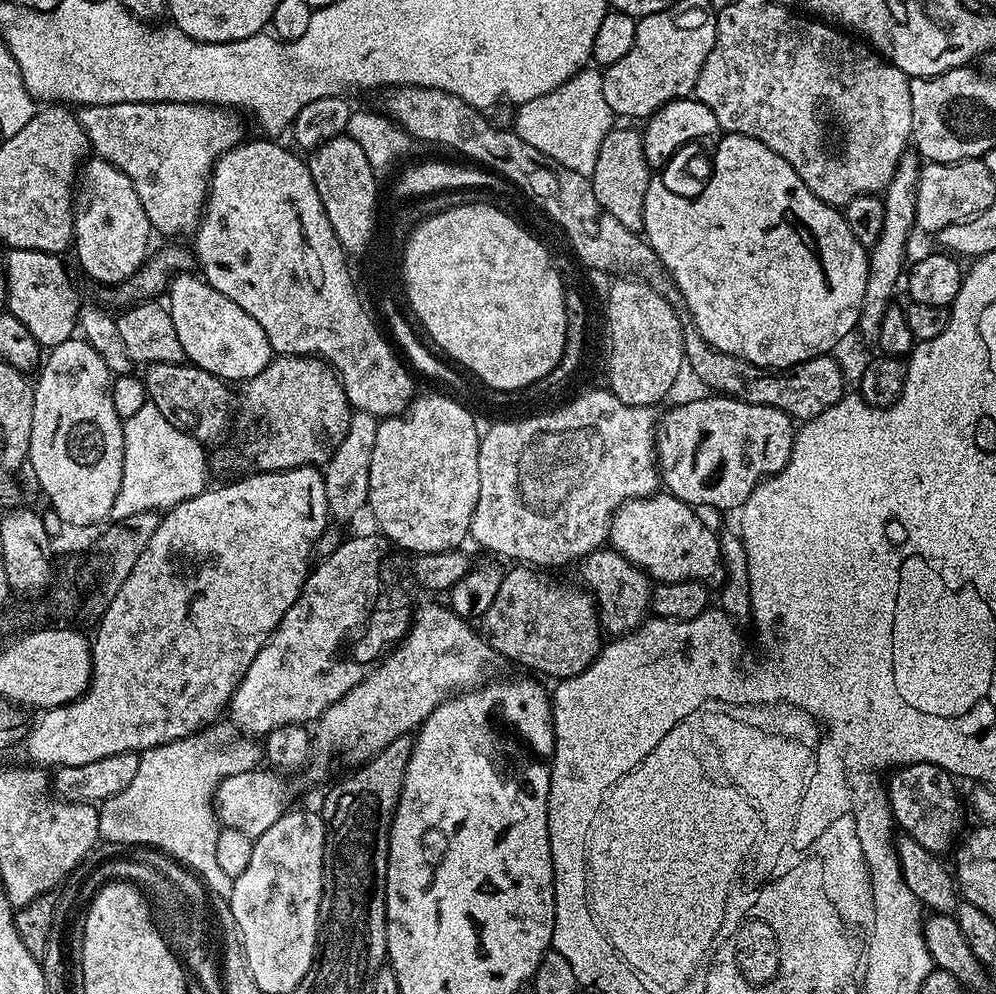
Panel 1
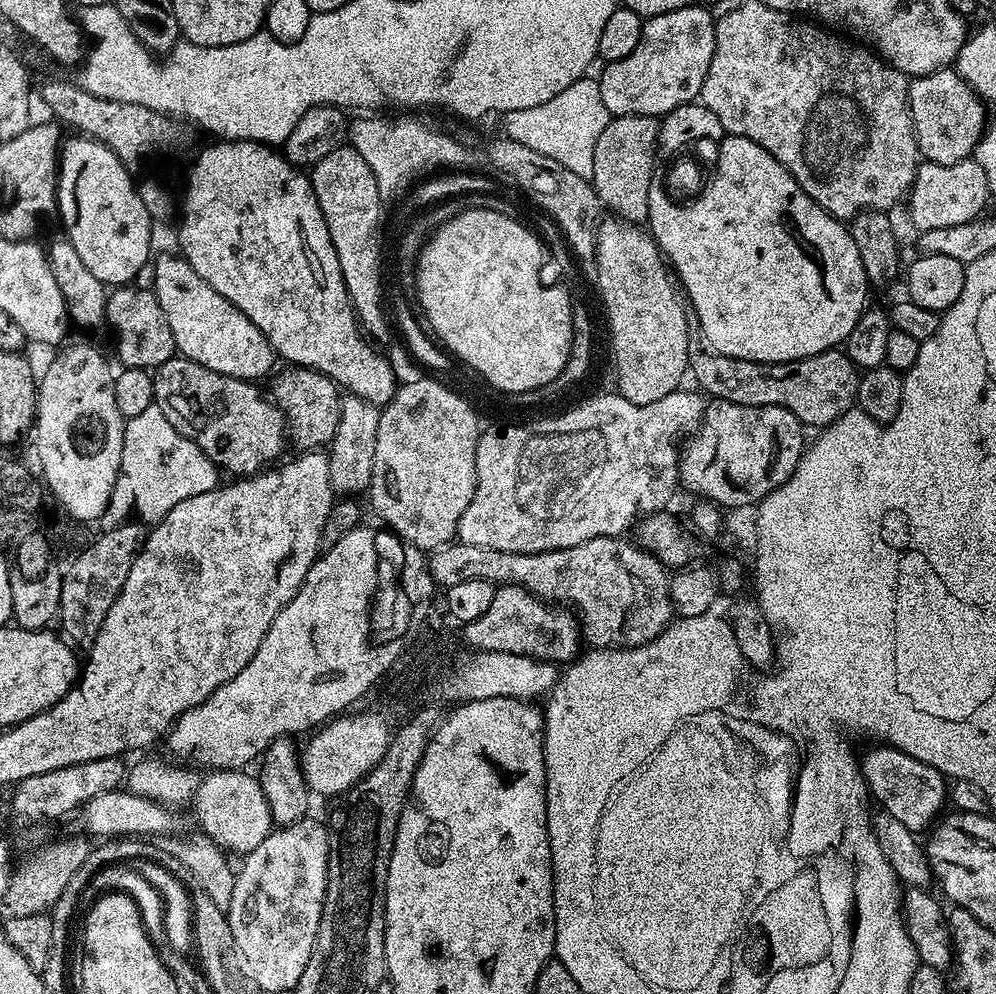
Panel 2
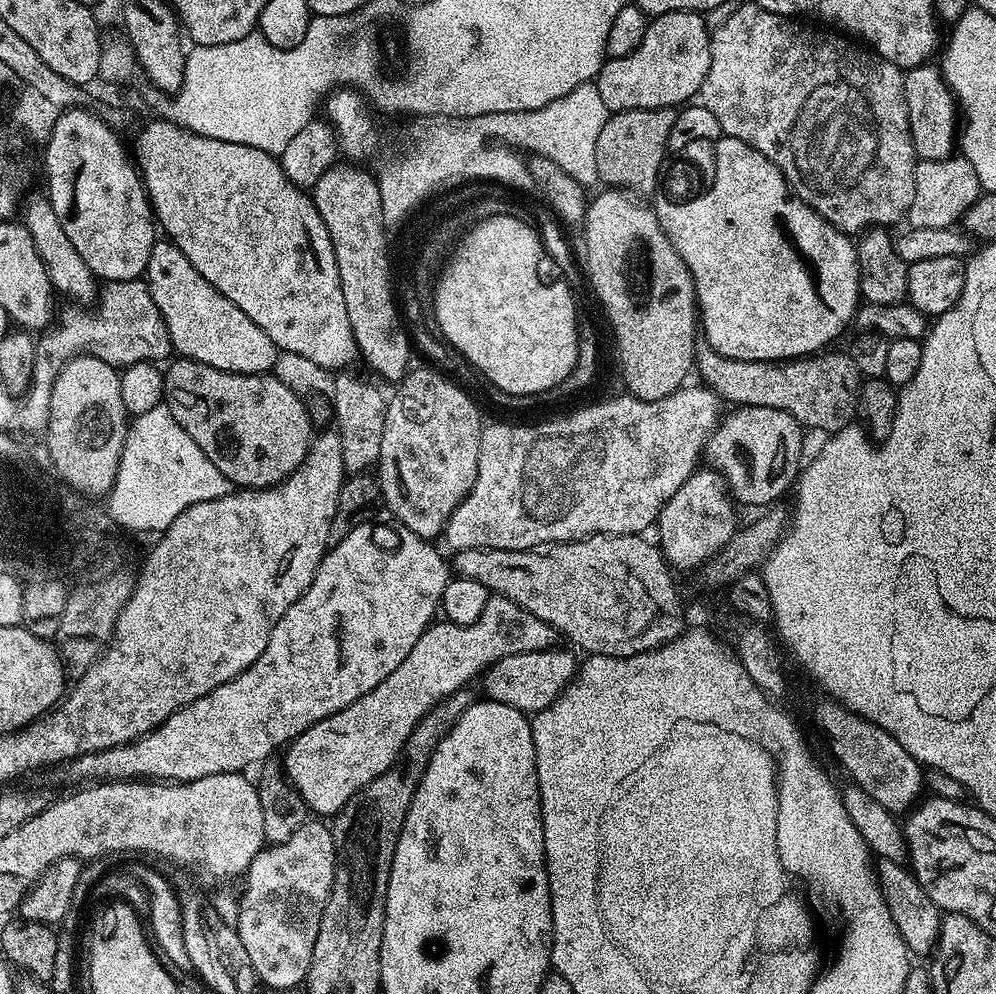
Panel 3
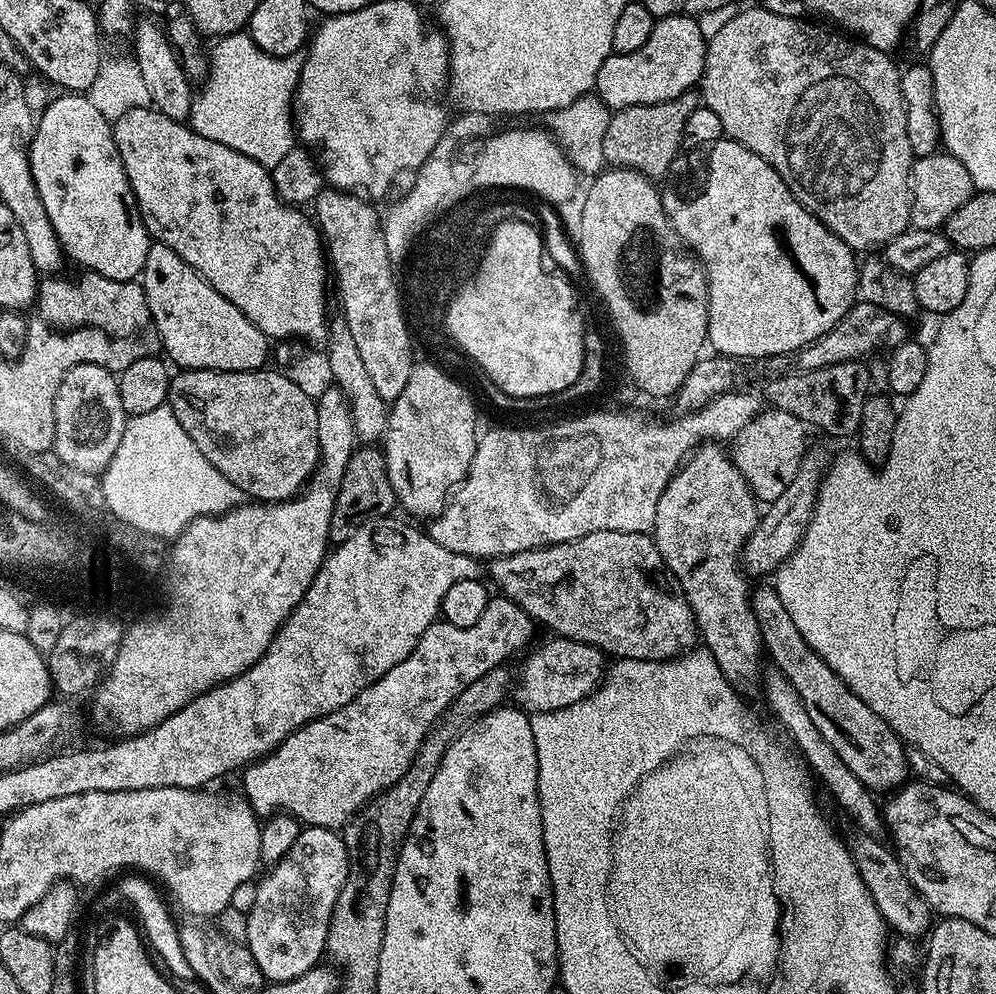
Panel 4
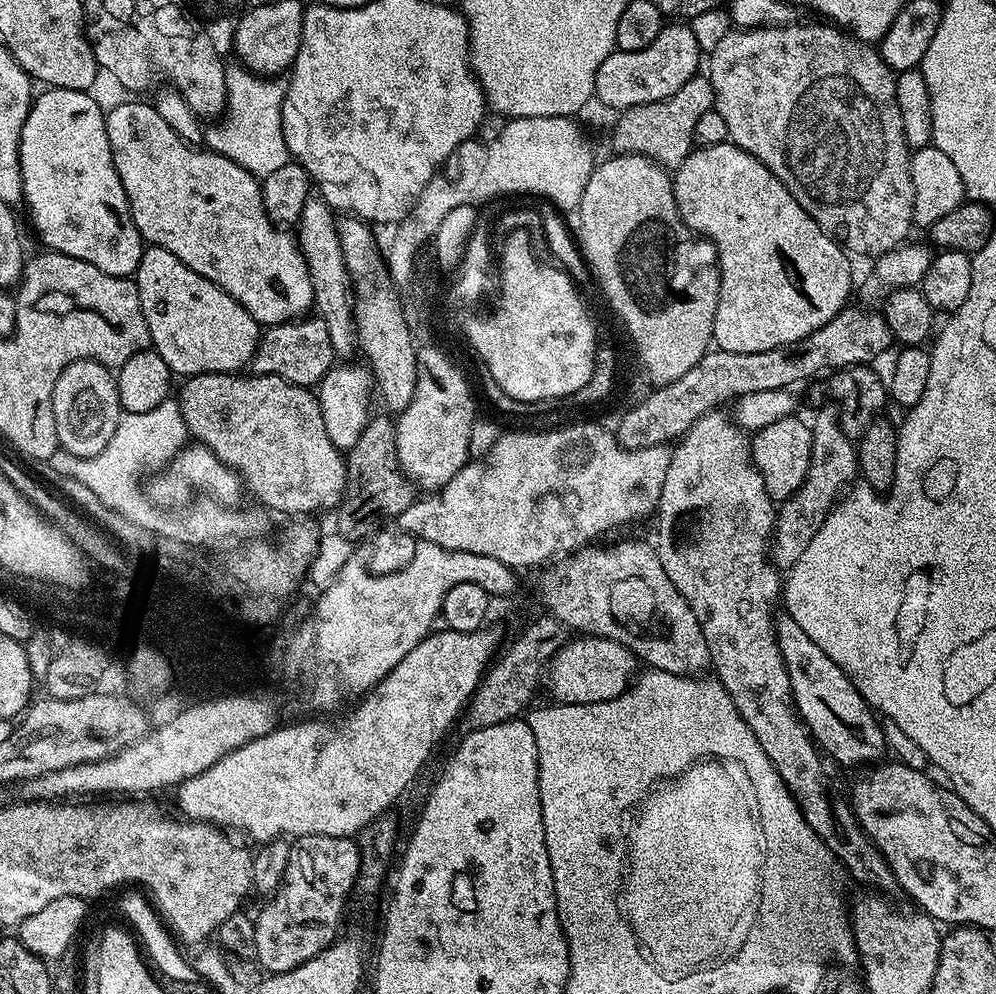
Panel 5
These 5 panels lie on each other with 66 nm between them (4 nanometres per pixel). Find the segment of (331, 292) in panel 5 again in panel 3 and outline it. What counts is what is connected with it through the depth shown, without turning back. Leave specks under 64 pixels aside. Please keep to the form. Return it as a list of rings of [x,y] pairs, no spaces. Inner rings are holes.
[[[344,370],[335,377],[330,395],[332,412],[336,415],[335,427],[340,433],[342,462],[345,473],[364,474],[368,467],[380,459],[382,450],[382,430],[388,409],[388,400],[368,380],[360,376],[351,376],[351,371]]]

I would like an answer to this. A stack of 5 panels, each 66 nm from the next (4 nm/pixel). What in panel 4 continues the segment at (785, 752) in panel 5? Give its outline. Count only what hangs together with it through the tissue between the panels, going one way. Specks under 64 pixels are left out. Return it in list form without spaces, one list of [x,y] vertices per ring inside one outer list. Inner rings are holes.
[[[716,442],[705,443],[681,464],[679,472],[666,486],[662,498],[658,498],[652,532],[665,569],[692,608],[692,617],[696,619],[703,647],[715,658],[724,676],[733,685],[741,686],[740,684],[755,678],[760,668],[760,656],[763,657],[765,651],[758,619],[752,609],[753,597],[750,595],[750,587],[748,588],[750,580],[742,567],[744,544],[754,534],[762,508],[731,455],[719,447],[723,448]],[[859,830],[845,839],[848,852],[854,858],[854,864],[858,868],[859,877],[866,883],[866,890],[870,890],[870,898],[874,898],[874,906],[882,914],[884,923],[893,933],[902,938],[923,937],[931,929],[934,923],[932,907],[918,894],[918,890],[906,878],[906,874],[900,865],[900,859],[895,851],[887,843],[882,844],[875,835],[866,834]]]

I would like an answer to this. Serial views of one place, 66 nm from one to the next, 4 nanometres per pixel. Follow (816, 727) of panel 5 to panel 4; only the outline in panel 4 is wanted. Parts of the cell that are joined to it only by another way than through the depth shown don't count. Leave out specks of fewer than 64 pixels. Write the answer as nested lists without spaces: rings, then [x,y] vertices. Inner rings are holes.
[[[773,585],[755,589],[752,597],[752,609],[758,619],[764,649],[768,656],[772,655],[776,663],[773,664],[775,671],[785,676],[797,690],[811,721],[831,749],[845,762],[850,774],[854,774],[873,794],[888,794],[901,787],[910,776],[904,742],[885,720],[878,718],[878,714],[874,714],[874,710],[870,710],[862,698],[858,698],[858,694],[848,689],[842,678],[838,678],[838,674],[826,666],[817,652],[810,650]]]

